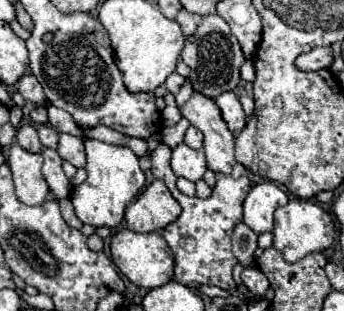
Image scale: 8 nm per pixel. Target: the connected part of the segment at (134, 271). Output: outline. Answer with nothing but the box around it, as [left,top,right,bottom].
[111,230,173,290]

